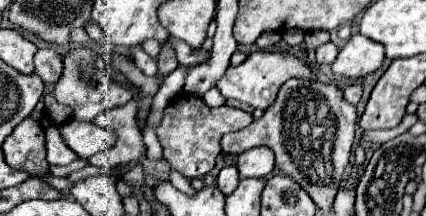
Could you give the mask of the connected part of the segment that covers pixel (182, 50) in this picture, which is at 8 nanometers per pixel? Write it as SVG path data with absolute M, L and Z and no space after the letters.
M169 38L167 42L175 48L177 60L179 60L181 66L195 66L195 64L203 64L203 62L209 60L209 52L203 50L203 48L195 50L195 48L191 48L189 44L185 44L185 42L181 42L181 40L175 40L175 38Z

